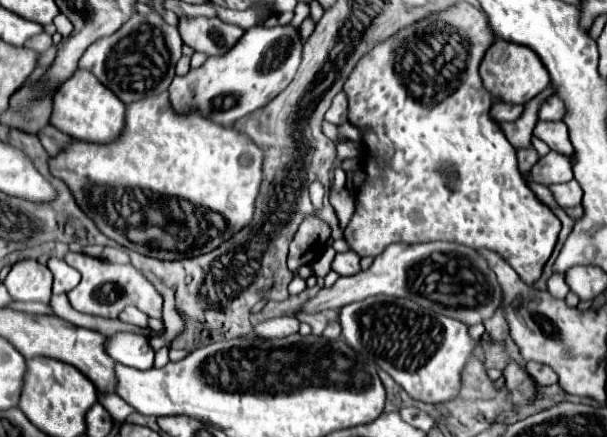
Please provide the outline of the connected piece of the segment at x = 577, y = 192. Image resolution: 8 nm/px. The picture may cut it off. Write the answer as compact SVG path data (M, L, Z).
M575 179L565 183L565 185L551 185L549 189L551 189L555 201L563 209L573 209L573 207L581 205L583 191Z

